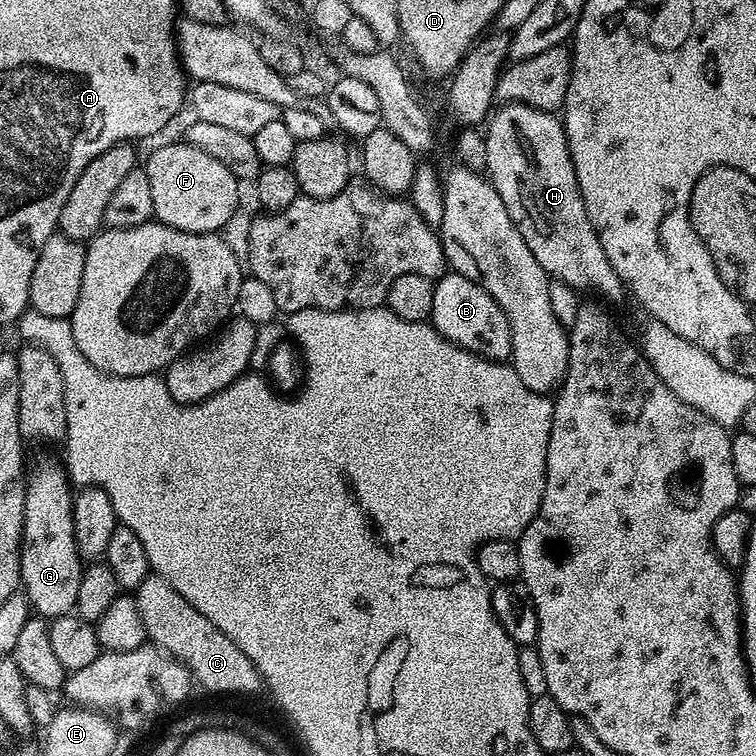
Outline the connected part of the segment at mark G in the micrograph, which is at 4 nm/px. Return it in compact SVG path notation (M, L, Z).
M44 460L41 464L31 465L30 471L26 476L26 483L24 485L24 537L20 540L20 582L22 585L23 595L28 597L29 605L33 609L36 608L41 617L51 618L53 616L67 616L75 609L76 599L78 598L78 582L80 581L80 574L82 571L82 561L76 543L74 542L74 518L72 517L72 498L74 495L73 485L68 479L68 474L63 463L55 464L52 460Z

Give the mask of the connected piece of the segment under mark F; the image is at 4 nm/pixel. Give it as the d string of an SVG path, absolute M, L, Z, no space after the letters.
M187 142L164 144L148 156L146 171L150 178L150 195L154 198L153 217L159 223L183 232L221 231L220 227L236 212L236 199L240 192L238 181L218 158L202 154Z

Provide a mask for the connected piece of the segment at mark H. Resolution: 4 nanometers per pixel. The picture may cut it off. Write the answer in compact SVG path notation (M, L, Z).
M505 104L491 113L484 141L488 159L487 175L498 190L514 226L518 226L518 234L522 234L526 246L530 246L530 254L538 258L549 277L561 280L577 290L589 288L590 291L597 292L600 296L609 296L612 300L625 295L626 289L610 266L602 250L602 242L586 214L563 123L551 112L543 112L525 104Z

